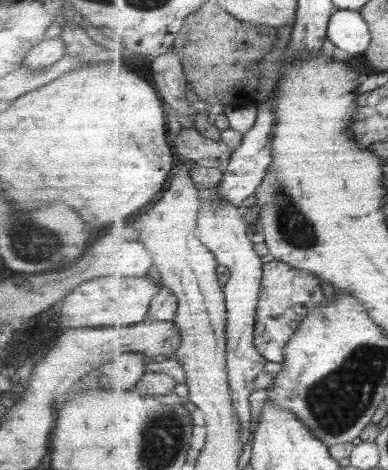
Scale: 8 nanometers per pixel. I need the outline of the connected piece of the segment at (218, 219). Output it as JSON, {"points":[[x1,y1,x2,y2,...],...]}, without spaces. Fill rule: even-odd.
{"points":[[219,185,200,189,201,214,197,233,204,245,217,257,219,265,225,265,231,273,229,282,223,286,227,304,227,370,232,388,235,410,239,413,243,428,241,440,246,445,250,437,250,395,256,389,254,381,264,371,267,359,255,348,255,325,257,307,262,289,264,261,254,249,255,241,245,221,245,210,221,197]]}

